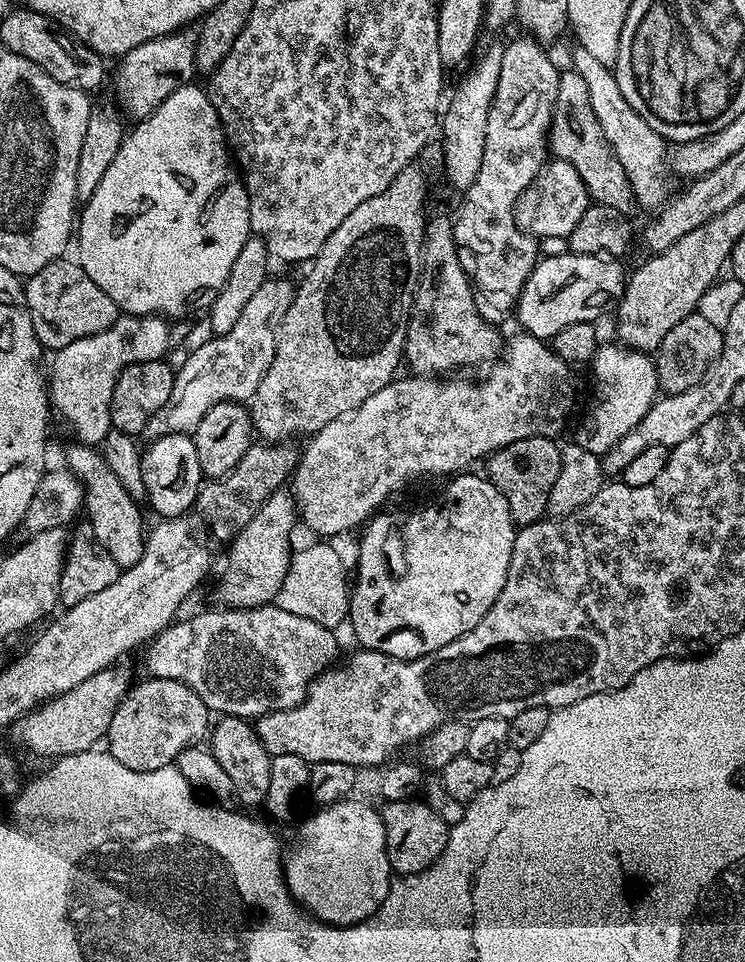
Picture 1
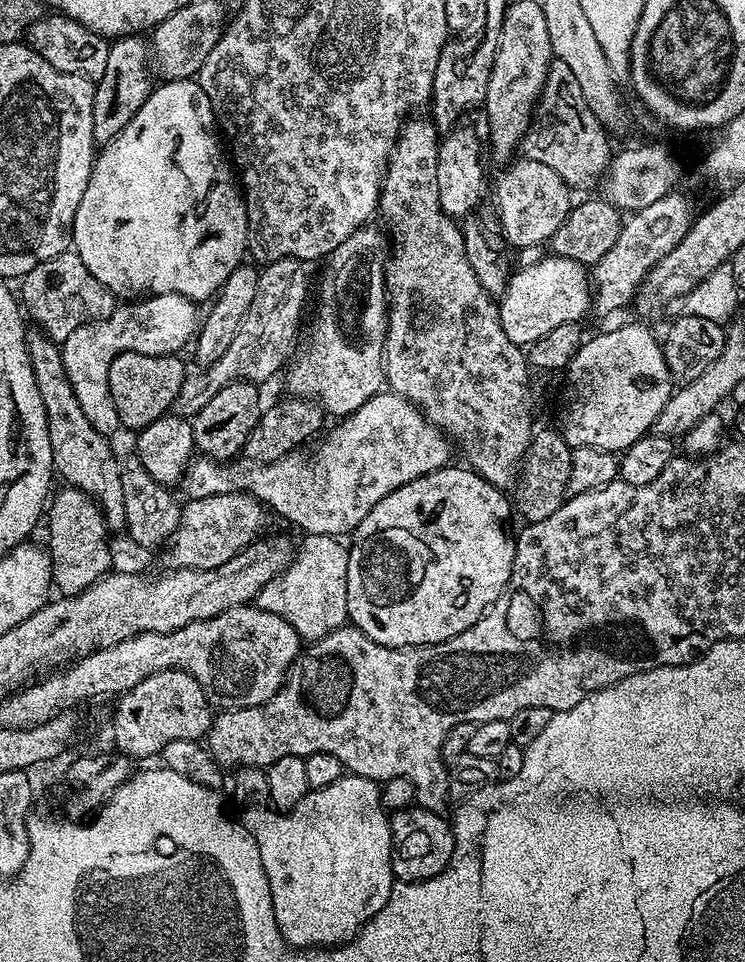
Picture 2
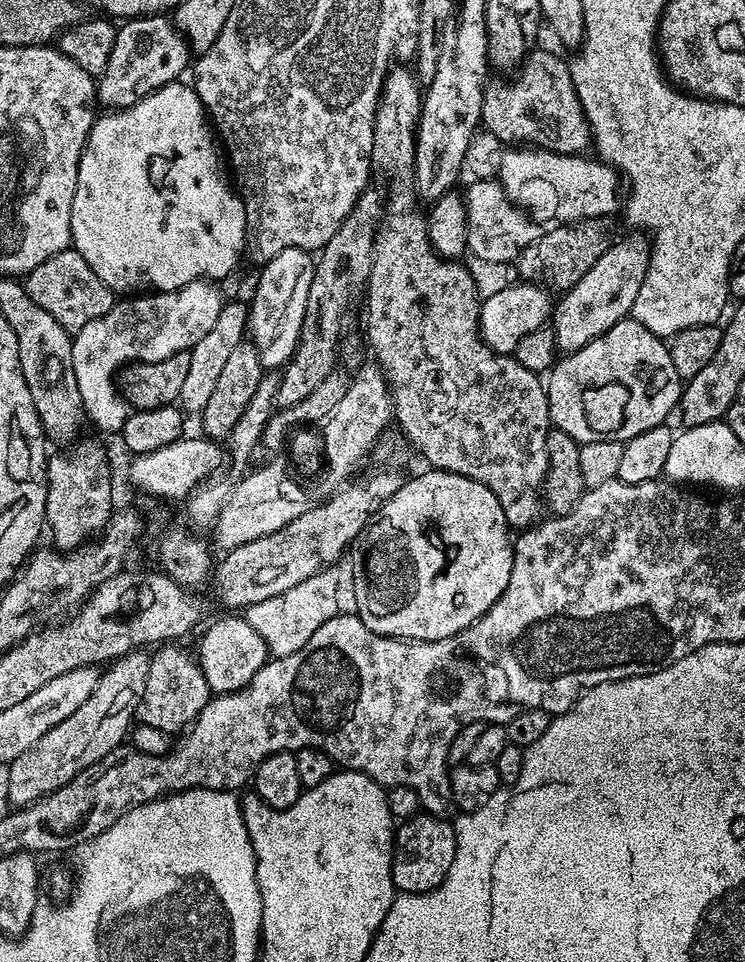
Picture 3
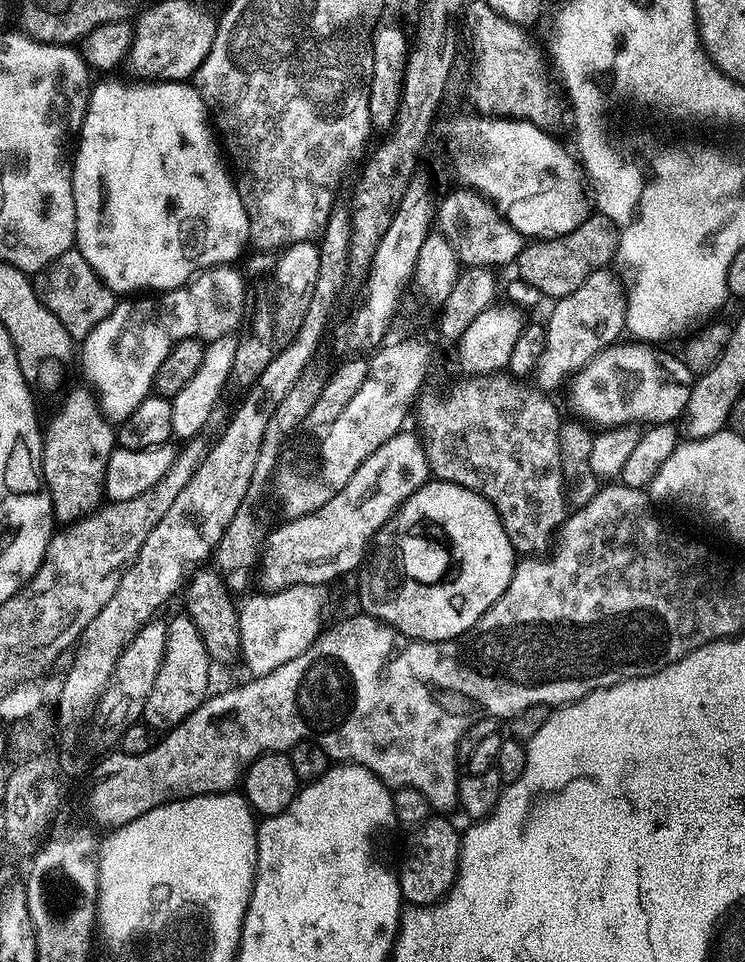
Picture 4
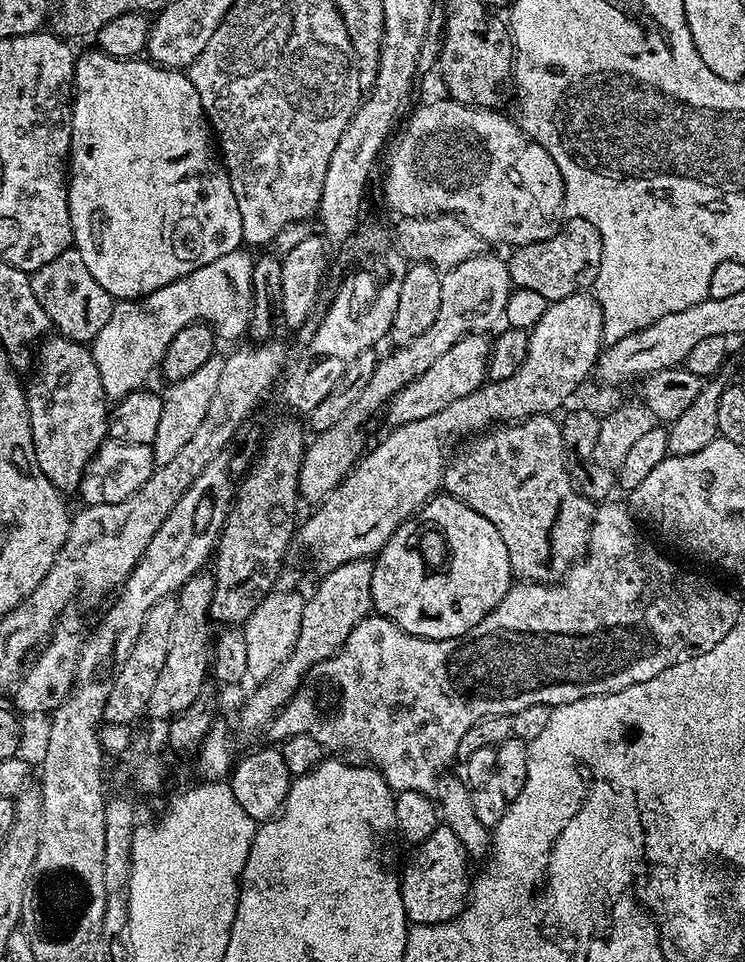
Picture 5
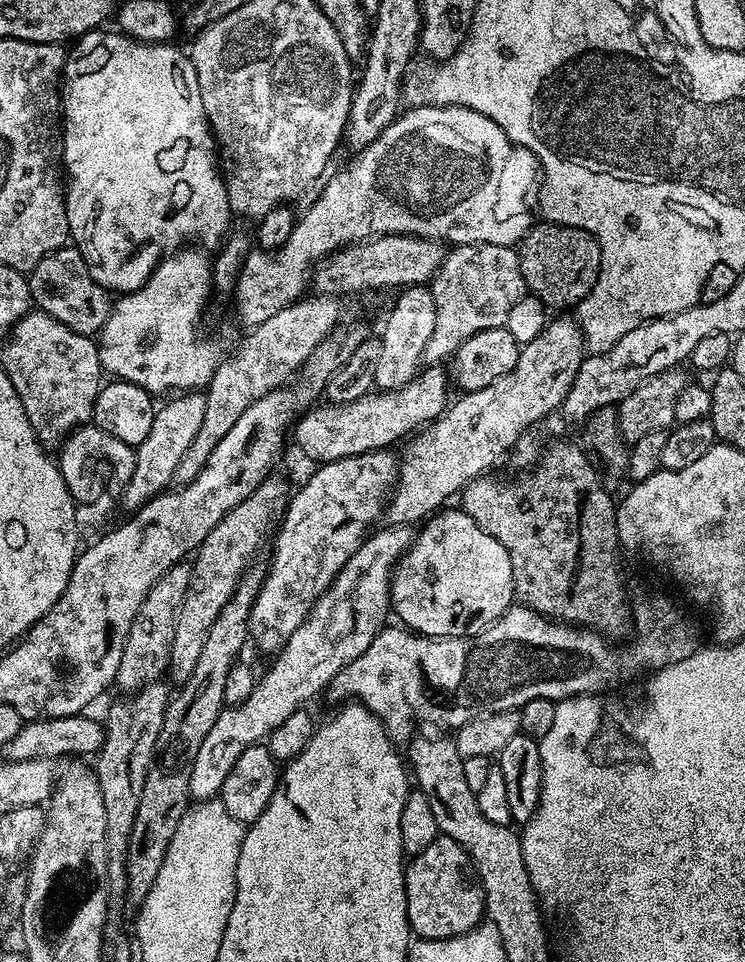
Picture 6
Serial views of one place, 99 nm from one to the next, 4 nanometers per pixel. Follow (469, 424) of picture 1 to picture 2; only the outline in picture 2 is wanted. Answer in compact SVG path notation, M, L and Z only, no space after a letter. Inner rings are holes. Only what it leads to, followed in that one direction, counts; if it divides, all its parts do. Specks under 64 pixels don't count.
M391 390L377 392L357 412L341 419L337 424L340 425L312 453L297 450L280 460L252 462L249 465L240 464L241 462L217 462L207 458L193 459L182 481L185 497L197 500L231 492L246 492L255 496L271 511L273 508L294 527L301 528L301 533L344 538L355 532L362 518L366 518L366 514L370 514L370 510L378 506L386 494L398 490L398 486L414 478L437 472L449 463L450 444L444 433L431 424L410 401Z

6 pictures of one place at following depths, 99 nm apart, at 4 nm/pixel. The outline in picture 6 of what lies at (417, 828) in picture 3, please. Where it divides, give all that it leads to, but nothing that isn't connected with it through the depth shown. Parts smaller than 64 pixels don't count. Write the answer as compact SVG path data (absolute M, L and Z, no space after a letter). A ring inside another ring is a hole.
M438 835L422 854L411 857L404 869L408 927L421 940L445 940L465 936L485 919L484 889L472 866L472 860L454 842L454 838Z

